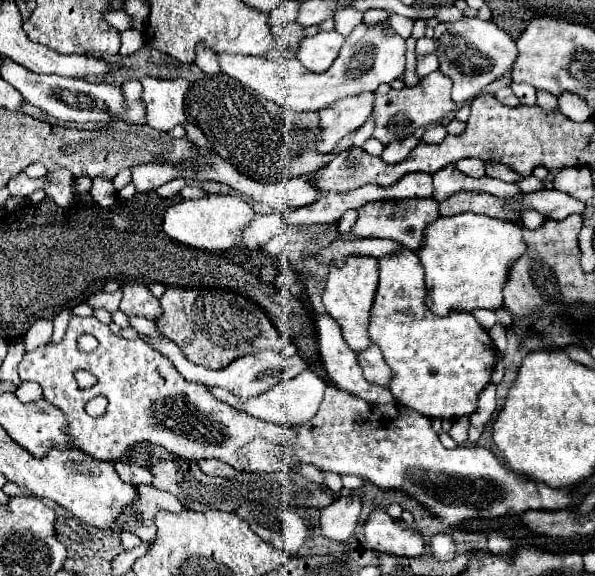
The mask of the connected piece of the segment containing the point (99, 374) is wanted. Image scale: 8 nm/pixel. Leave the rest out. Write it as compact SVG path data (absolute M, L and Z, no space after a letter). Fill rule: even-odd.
M73 316L69 320L69 328L65 332L63 342L55 346L45 344L39 346L35 352L25 354L19 364L19 378L21 382L41 384L45 400L63 410L67 416L65 432L69 436L71 446L97 460L115 460L121 458L125 450L129 450L129 446L135 446L137 442L155 442L179 458L217 458L241 472L281 472L291 470L299 464L311 464L323 472L333 472L339 476L359 476L381 490L399 490L413 498L417 504L421 504L443 524L459 524L471 518L517 516L527 510L565 510L579 496L579 486L569 486L569 490L553 490L551 486L541 486L541 482L529 482L529 478L521 478L521 474L505 470L505 464L489 448L457 446L455 450L447 450L439 442L437 432L431 428L431 420L423 414L417 414L415 410L399 402L377 406L335 386L327 386L323 402L309 422L301 426L279 426L263 422L259 418L249 416L247 412L235 410L227 402L217 400L211 394L209 386L199 382L187 382L169 358L165 358L139 338L125 340L121 336L115 336L95 316ZM81 334L93 334L99 340L97 352L79 352L77 338ZM77 370L91 372L97 378L97 384L91 388L79 388L75 380ZM97 394L103 394L109 400L109 406L101 418L91 418L85 412L85 404Z

